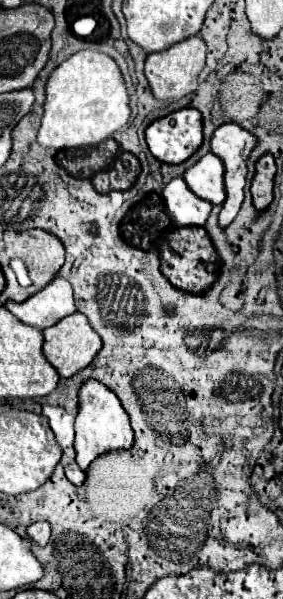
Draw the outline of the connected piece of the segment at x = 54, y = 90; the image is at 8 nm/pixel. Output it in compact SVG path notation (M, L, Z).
M81 50L51 72L45 114L37 138L41 146L57 150L97 146L123 128L129 118L129 92L117 62L103 52Z

